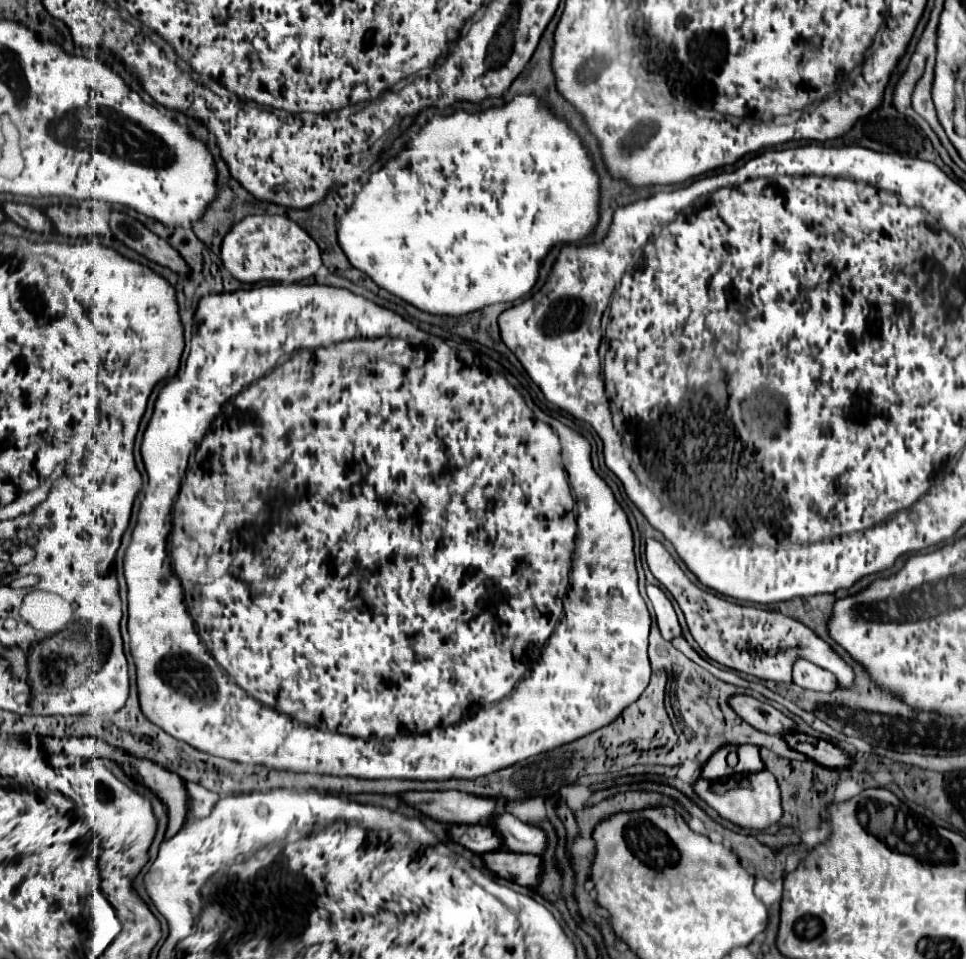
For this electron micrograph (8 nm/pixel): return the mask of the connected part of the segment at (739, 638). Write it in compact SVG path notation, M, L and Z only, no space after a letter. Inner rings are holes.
M647 539L647 563L655 579L659 579L659 583L663 583L679 603L693 639L699 643L699 647L711 661L777 683L789 683L793 669L793 681L799 687L823 693L833 691L837 683L841 687L849 687L853 683L853 669L825 641L821 641L809 627L805 627L797 619L785 617L779 611L743 607L725 601L727 598L715 595L710 590L693 585L689 577L681 571L681 567L675 563L675 559L667 553L667 549L655 539ZM799 657L805 657L807 661ZM795 659L799 661L795 663Z

